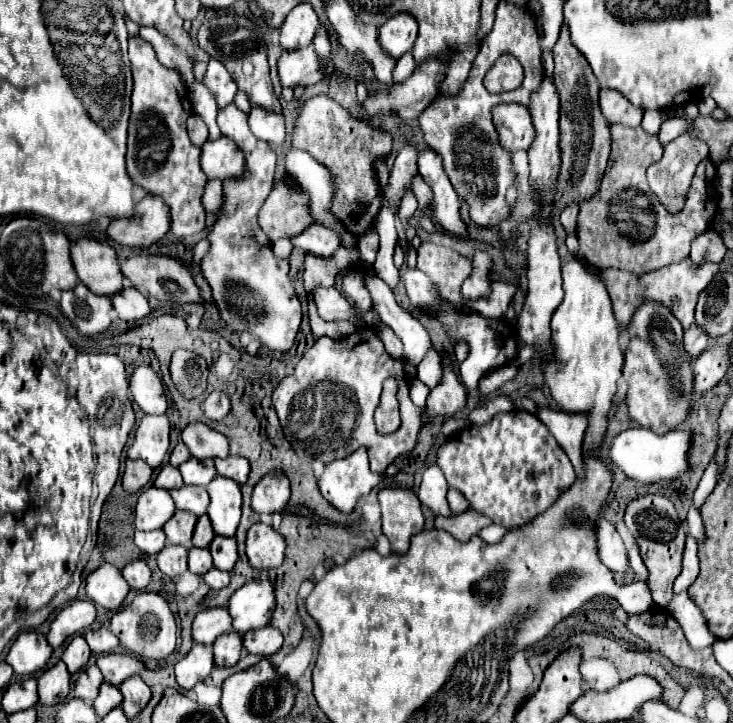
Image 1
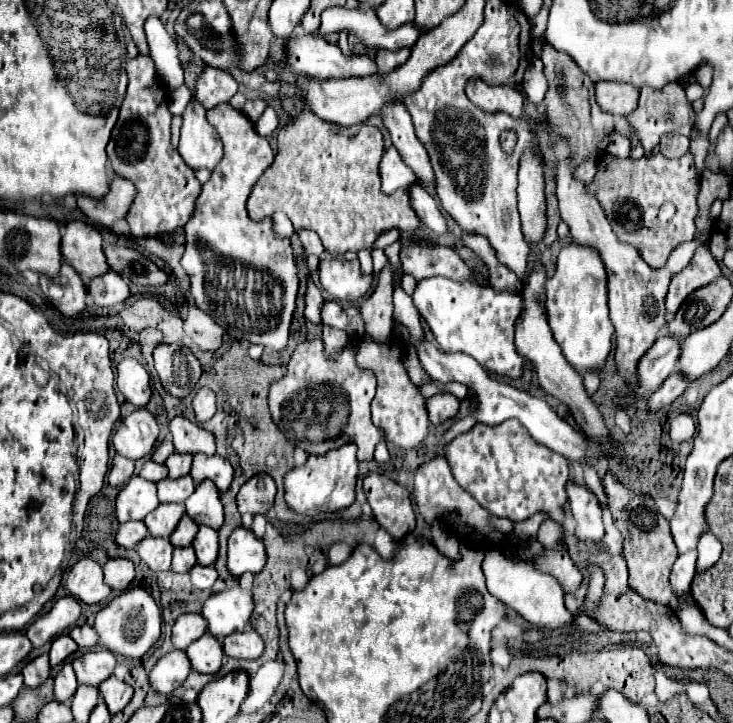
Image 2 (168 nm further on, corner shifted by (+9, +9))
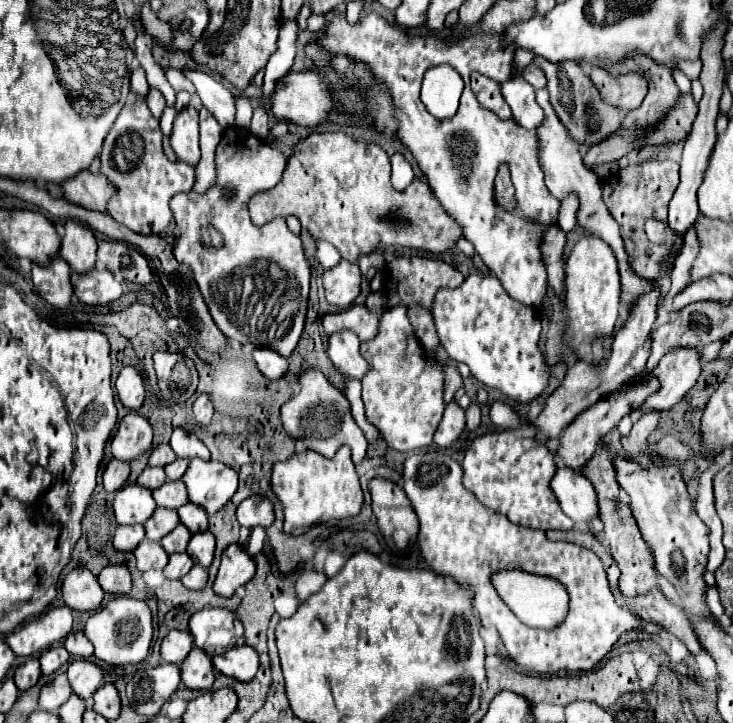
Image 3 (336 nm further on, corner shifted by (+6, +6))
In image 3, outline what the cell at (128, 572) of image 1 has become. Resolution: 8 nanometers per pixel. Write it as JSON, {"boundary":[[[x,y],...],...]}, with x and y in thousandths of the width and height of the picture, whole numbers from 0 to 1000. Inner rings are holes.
{"boundary":[[[149,780],[138,788],[132,802],[146,822],[176,822],[179,816],[179,794],[171,783]]]}

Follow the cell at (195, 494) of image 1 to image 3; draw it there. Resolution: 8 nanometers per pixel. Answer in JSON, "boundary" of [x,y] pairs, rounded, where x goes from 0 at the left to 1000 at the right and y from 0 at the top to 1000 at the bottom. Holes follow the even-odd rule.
{"boundary":[[[247,664],[225,667],[220,675],[209,678],[209,689],[220,703],[244,703],[255,694],[255,675]]]}

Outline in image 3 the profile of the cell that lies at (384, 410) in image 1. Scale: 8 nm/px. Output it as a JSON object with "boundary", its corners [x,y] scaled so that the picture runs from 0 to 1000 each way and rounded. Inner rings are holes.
{"boundary":[[[553,423],[525,429],[517,462],[492,476],[492,492],[506,503],[506,515],[492,526],[498,578],[520,598],[528,617],[544,625],[588,617],[607,567],[604,503],[580,495],[580,484],[553,432]]]}

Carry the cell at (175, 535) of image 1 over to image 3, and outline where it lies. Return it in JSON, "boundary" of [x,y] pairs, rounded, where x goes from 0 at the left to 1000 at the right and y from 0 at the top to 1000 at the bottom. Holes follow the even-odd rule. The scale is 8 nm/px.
{"boundary":[[[211,703],[209,714],[206,714],[195,728],[198,728],[198,739],[201,739],[203,747],[209,747],[209,750],[220,750],[222,741],[228,741],[241,725],[244,725],[241,705]]]}

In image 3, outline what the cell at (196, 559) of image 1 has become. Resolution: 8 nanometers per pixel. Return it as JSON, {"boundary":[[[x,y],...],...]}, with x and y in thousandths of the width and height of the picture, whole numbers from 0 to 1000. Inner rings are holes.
{"boundary":[[[250,763],[250,766],[233,766],[231,780],[222,786],[225,799],[231,802],[247,802],[263,783],[263,775]]]}

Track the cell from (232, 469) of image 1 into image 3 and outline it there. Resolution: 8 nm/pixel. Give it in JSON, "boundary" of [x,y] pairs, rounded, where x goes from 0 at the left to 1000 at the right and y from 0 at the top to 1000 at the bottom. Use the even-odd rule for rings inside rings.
{"boundary":[[[263,633],[247,661],[255,672],[258,694],[274,700],[285,714],[307,700],[323,678],[323,656],[302,639]]]}

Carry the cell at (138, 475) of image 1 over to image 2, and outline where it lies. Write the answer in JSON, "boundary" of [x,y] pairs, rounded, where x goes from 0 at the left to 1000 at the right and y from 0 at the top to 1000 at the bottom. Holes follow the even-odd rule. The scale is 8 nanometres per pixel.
{"boundary":[[[158,627],[156,635],[153,635],[150,657],[147,657],[150,674],[166,674],[169,668],[175,668],[180,654],[183,654],[183,638],[177,638],[177,635],[172,635],[172,632]]]}

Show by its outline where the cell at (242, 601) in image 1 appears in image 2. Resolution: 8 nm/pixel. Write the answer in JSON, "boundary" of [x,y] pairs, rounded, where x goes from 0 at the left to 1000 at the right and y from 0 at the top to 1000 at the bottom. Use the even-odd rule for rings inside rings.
{"boundary":[[[327,809],[286,823],[276,840],[276,851],[284,856],[284,873],[295,884],[336,873],[344,845],[347,828]]]}

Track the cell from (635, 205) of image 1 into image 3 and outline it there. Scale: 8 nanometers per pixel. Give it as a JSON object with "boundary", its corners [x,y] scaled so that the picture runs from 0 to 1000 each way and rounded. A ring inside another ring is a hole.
{"boundary":[[[883,221],[872,230],[858,230],[847,235],[842,243],[844,254],[836,266],[825,268],[823,277],[847,315],[847,329],[853,335],[858,368],[866,373],[864,379],[880,387],[894,387],[902,382],[902,357],[910,351],[913,340],[924,335],[924,340],[929,343],[932,337],[929,329],[910,318],[910,282],[921,260],[926,257],[926,227],[915,221]]]}

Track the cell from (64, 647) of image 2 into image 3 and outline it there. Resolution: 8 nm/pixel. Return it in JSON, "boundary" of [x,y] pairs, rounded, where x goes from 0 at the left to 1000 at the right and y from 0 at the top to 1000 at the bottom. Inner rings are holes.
{"boundary":[[[75,893],[75,896],[67,896],[56,905],[53,910],[53,918],[56,918],[56,932],[59,935],[67,935],[72,929],[78,929],[80,924],[86,924],[91,916],[94,916],[94,902],[86,899],[86,893]]]}

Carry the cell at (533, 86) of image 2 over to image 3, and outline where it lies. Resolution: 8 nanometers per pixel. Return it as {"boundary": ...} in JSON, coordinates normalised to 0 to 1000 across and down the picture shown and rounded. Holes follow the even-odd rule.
{"boundary":[[[746,122],[741,124],[733,124],[733,144],[741,149],[744,155],[744,166],[733,174],[733,191],[735,191],[735,219],[738,219],[738,232],[744,235],[744,254],[749,257],[749,266],[757,271],[757,274],[771,274],[771,268],[776,266],[784,266],[790,271],[790,279],[793,279],[793,288],[787,290],[787,304],[795,315],[801,315],[809,326],[825,332],[839,354],[842,354],[842,362],[844,362],[844,373],[847,373],[847,396],[850,396],[850,415],[855,420],[855,426],[861,426],[861,420],[880,404],[888,401],[888,387],[874,387],[869,385],[861,371],[858,371],[858,357],[855,357],[855,349],[850,343],[850,332],[847,332],[847,324],[844,324],[844,313],[842,307],[836,304],[836,299],[831,296],[823,274],[820,274],[820,254],[817,254],[817,246],[812,243],[812,238],[801,235],[798,227],[795,227],[795,216],[793,216],[793,207],[790,207],[790,199],[774,185],[771,174],[763,169],[757,152],[752,149],[752,141],[749,141],[749,127]]]}

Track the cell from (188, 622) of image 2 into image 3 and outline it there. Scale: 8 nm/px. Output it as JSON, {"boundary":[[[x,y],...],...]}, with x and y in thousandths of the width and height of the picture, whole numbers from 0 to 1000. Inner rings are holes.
{"boundary":[[[233,871],[222,885],[220,885],[220,913],[225,918],[239,918],[247,921],[247,916],[255,910],[255,905],[263,896],[263,882],[255,877],[255,871]]]}

